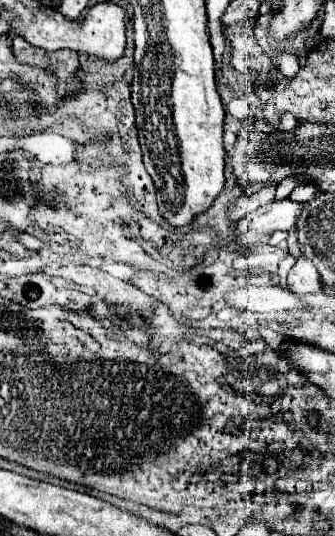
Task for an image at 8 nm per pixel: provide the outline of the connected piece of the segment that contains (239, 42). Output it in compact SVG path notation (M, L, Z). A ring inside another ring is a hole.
M244 21L224 29L232 43L232 59L244 59L248 55L260 53L260 45L254 37L254 21Z

